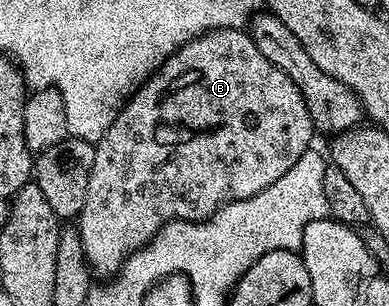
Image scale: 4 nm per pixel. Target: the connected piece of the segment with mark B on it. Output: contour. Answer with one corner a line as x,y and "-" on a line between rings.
225,27
221,31
207,31
203,35
198,35
196,39
189,40
178,47
175,54
164,59
154,74
124,102
119,108
113,125
105,129
105,133
95,144
93,169
89,173
89,189
85,193
85,205
77,220
81,245
85,249
85,257
92,272
99,277
113,277
119,271
119,266
134,251
144,247
166,223
172,223
175,219
192,221
207,219
218,207
224,207
226,203
248,199
261,193
261,189
273,185
277,177
289,173
289,169
297,165
297,161
312,146
311,135
315,134
316,130
311,123
309,109
305,109
305,101
297,85
293,85
293,81
289,81
289,77
285,77
285,73
281,73
281,69
277,69
273,61
267,60
261,54
261,49
257,49
257,45
246,30

